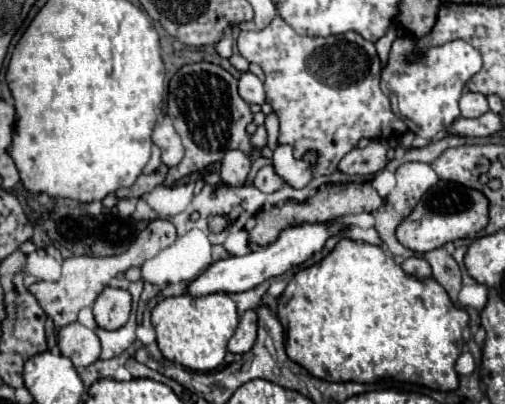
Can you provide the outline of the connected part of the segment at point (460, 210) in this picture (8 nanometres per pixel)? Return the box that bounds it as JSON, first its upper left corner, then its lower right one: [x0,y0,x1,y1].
[397,181,489,253]

